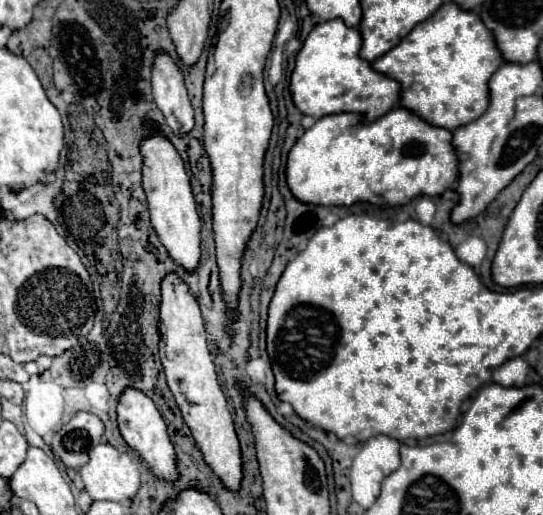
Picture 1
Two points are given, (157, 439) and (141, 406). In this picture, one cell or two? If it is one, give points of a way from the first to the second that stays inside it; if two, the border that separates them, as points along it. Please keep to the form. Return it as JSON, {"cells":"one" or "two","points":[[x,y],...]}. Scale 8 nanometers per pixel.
{"cells":"one","points":[[153,418]]}

